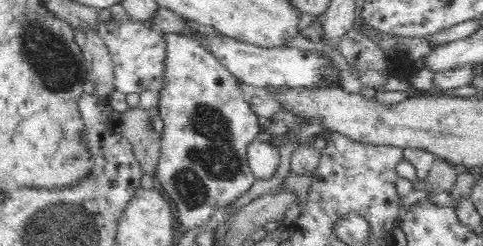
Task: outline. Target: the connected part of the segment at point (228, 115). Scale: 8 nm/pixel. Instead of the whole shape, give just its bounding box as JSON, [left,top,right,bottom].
[154,31,264,230]

